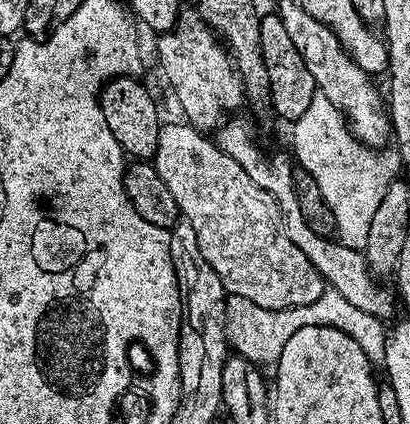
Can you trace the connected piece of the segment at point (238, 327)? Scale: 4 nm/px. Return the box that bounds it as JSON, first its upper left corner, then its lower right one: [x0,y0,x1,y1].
[225,289,387,369]

